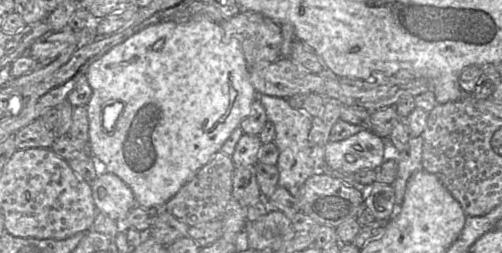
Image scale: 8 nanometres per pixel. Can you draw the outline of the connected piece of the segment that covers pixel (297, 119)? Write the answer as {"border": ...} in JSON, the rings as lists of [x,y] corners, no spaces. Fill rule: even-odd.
{"border":[[[258,95],[258,101],[260,101],[265,109],[267,120],[271,122],[275,128],[275,138],[273,142],[279,151],[277,162],[279,171],[278,185],[287,189],[297,198],[299,190],[305,181],[319,171],[312,157],[313,146],[309,136],[314,118],[306,111],[292,107],[286,98]]]}

